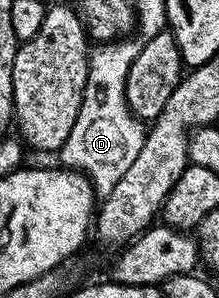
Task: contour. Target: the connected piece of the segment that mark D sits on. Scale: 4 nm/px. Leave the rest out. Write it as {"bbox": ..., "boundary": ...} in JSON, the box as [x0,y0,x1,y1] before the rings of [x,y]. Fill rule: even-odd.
{"bbox":[59,36,146,196],"boundary":[[[126,36],[115,42],[98,45],[89,56],[89,75],[83,92],[82,106],[71,134],[61,146],[59,157],[62,167],[78,171],[88,177],[93,193],[104,196],[119,184],[127,168],[135,164],[139,148],[143,148],[146,127],[125,103],[127,72],[141,51],[141,42]]]}

